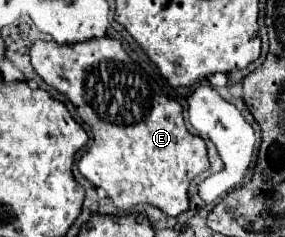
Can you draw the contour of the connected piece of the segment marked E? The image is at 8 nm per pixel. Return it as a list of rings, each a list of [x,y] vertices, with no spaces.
[[[90,39],[86,43],[58,45],[54,41],[36,41],[30,51],[34,71],[54,89],[64,93],[76,107],[80,119],[92,129],[94,141],[90,149],[80,157],[80,173],[96,187],[104,189],[114,205],[122,211],[136,205],[154,205],[168,217],[178,217],[188,209],[190,181],[208,169],[208,153],[204,139],[192,135],[182,119],[182,105],[160,93],[160,87],[140,69],[124,51],[124,47],[112,39]]]

